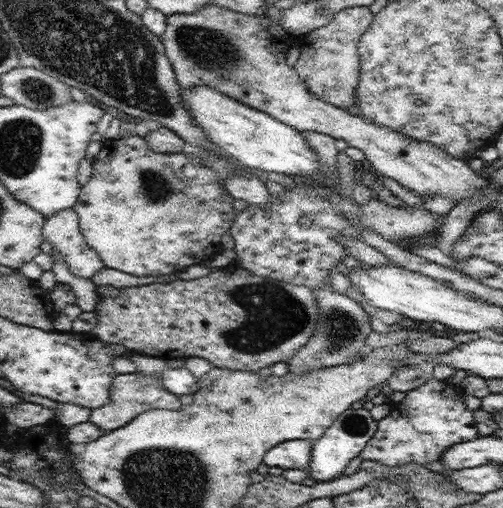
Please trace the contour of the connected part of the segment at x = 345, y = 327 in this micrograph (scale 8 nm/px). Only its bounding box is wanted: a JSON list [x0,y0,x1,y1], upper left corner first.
[286,282,372,376]

